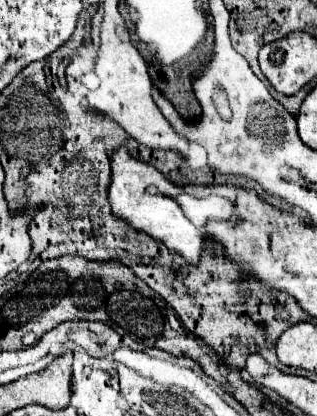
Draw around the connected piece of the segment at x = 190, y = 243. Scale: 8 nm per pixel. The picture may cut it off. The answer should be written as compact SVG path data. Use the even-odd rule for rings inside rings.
M121 147L119 151L113 153L113 159L111 159L111 185L109 185L111 213L113 213L115 217L123 219L123 221L125 221L129 227L133 227L135 231L145 231L145 233L147 233L149 237L153 237L157 243L163 243L165 247L171 247L171 251L179 253L179 255L181 255L183 259L187 259L189 263L197 265L197 263L201 261L201 257L203 257L203 251L211 249L213 245L207 245L203 231L195 229L195 227L191 225L191 221L181 213L181 209L179 209L177 201L175 201L175 197L177 197L179 193L185 193L185 189L179 191L179 187L175 187L173 183L169 183L151 163L133 159L133 157L127 153L125 147ZM149 185L157 187L157 195L147 195L147 193L145 193L145 189L147 189Z

